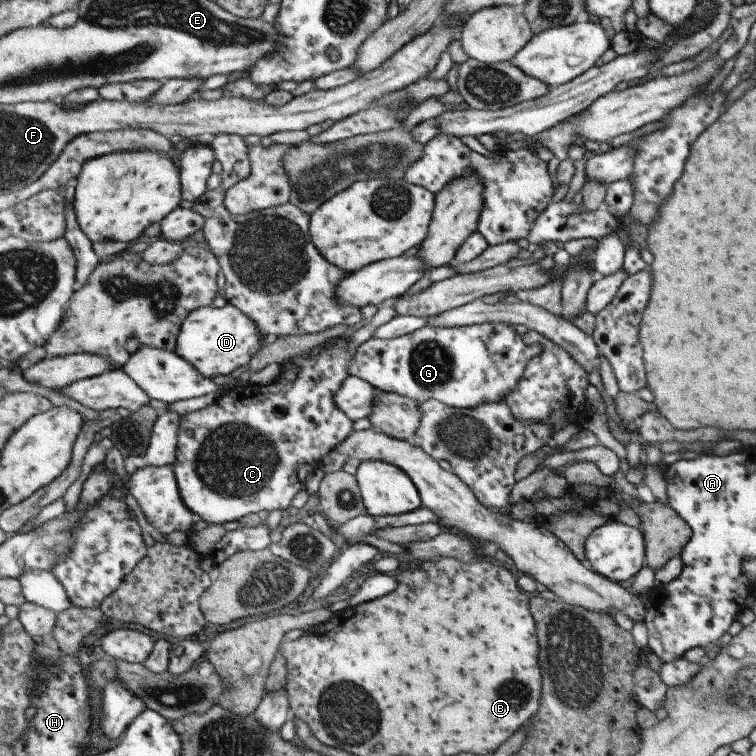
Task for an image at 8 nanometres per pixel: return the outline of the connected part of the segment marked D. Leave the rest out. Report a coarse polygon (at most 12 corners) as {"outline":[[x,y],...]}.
{"outline":[[228,303],[201,307],[175,352],[208,379],[251,362],[265,338]]}

